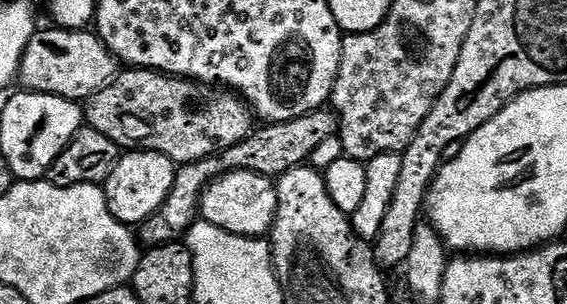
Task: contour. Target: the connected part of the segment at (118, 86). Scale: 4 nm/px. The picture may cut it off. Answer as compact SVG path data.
M150 68L118 71L117 77L107 86L103 86L103 90L99 90L90 100L84 101L83 120L88 127L111 138L111 142L115 142L122 150L158 152L169 157L177 166L206 160L218 152L225 152L252 136L255 131L254 113L238 93L221 86L202 84L199 80L152 72Z

